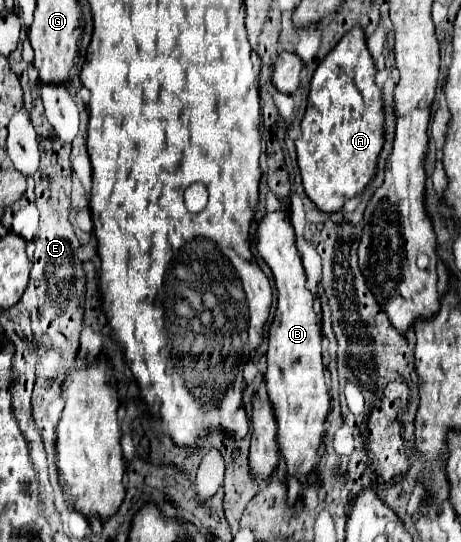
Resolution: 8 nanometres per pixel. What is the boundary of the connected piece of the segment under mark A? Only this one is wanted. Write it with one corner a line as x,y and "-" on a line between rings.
355,26
321,60
321,64
313,74
311,90
307,96
307,108
301,120
301,136
295,140
295,148
297,148
297,164
303,188
307,196
323,212
341,210
349,198
363,192
363,188
369,184
369,180
377,170
377,158
385,142
385,112
383,112
381,90
375,84
375,72
377,72
375,62
367,50
365,34
361,26

